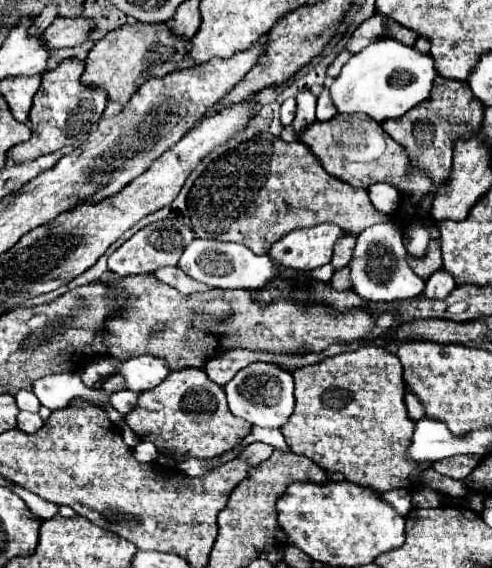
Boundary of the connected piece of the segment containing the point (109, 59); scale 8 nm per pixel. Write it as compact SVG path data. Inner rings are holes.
M165 22L125 24L105 34L91 48L89 56L85 58L85 72L81 76L81 82L87 86L101 86L107 90L109 100L125 104L133 96L133 92L149 78L165 76L177 70L175 64L179 64L187 56L189 46L191 42L183 36L173 34L173 30Z

